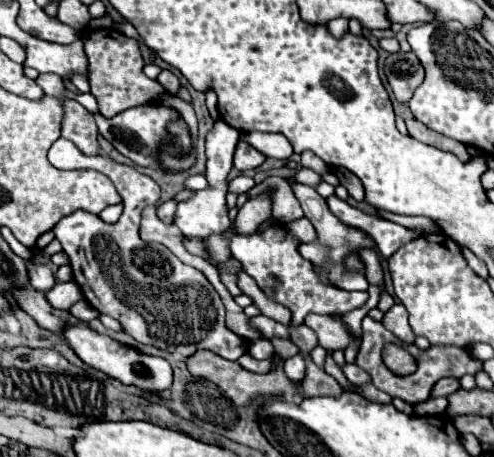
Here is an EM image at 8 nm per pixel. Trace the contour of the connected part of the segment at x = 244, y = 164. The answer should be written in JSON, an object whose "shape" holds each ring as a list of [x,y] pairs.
{"shape":[[[239,141],[235,149],[235,169],[247,171],[257,169],[265,161],[265,155],[259,153],[255,147],[251,147],[247,141]]]}

